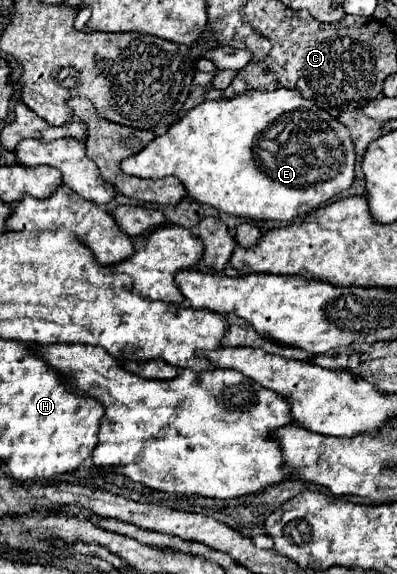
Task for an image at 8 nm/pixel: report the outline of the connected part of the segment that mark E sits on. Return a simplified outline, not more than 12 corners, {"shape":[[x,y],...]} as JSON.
{"shape":[[299,92],[189,110],[139,178],[291,222],[355,178],[349,130]]}

